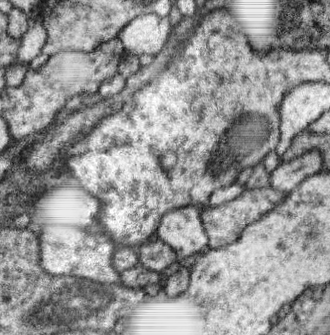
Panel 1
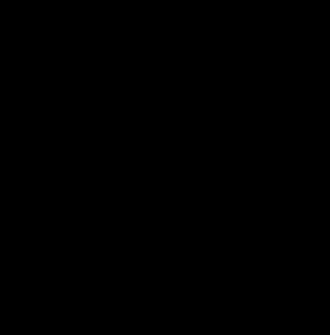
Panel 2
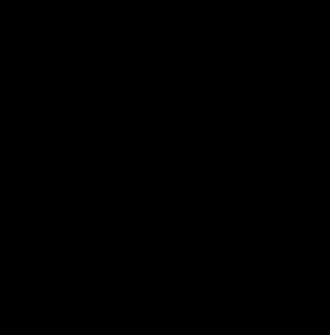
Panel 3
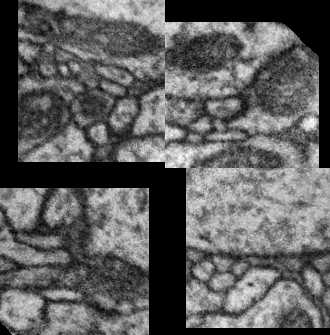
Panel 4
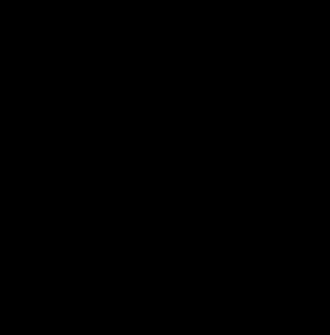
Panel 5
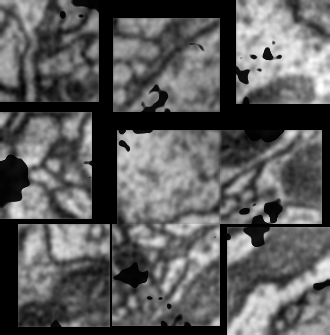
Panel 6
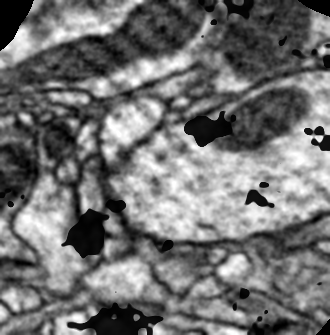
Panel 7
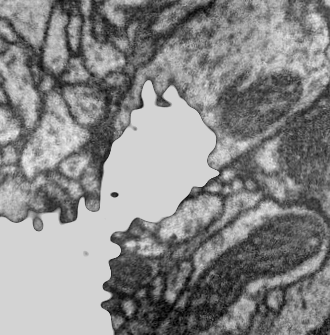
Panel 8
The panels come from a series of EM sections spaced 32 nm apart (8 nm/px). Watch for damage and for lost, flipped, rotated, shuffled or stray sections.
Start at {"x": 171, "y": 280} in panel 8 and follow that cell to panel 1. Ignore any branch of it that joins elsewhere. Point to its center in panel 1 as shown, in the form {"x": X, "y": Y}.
{"x": 177, "y": 285}

